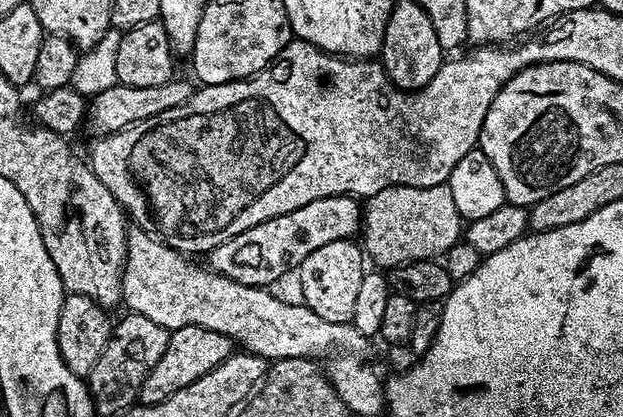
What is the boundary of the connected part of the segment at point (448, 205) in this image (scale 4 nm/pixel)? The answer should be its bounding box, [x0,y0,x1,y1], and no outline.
[362,183,462,269]

